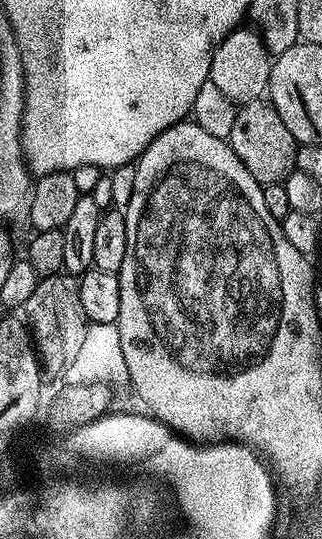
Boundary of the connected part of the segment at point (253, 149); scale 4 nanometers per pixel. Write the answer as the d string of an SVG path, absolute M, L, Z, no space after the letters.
M266 100L249 101L236 108L229 144L237 159L245 163L249 175L262 186L286 181L295 168L297 142L289 135L289 127L281 123L281 115Z

